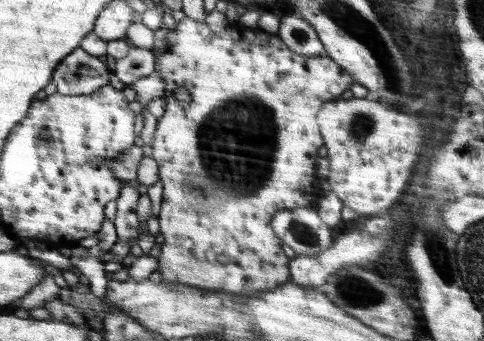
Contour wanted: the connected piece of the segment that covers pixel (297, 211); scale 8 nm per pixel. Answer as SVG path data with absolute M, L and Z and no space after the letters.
M314 207L282 209L272 215L270 226L297 255L316 256L334 242L332 228L320 219Z

